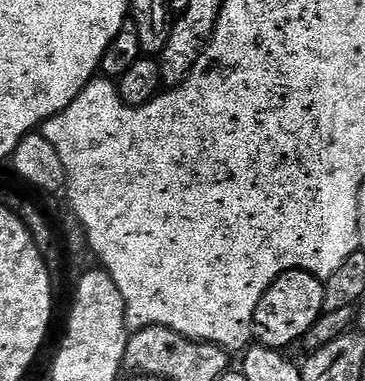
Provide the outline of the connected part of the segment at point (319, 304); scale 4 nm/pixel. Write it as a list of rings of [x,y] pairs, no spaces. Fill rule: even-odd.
[[[295,268],[282,273],[268,287],[266,294],[258,302],[258,310],[254,310],[252,335],[255,343],[264,344],[268,348],[288,350],[291,344],[299,345],[304,335],[324,315],[324,281],[314,274]]]

